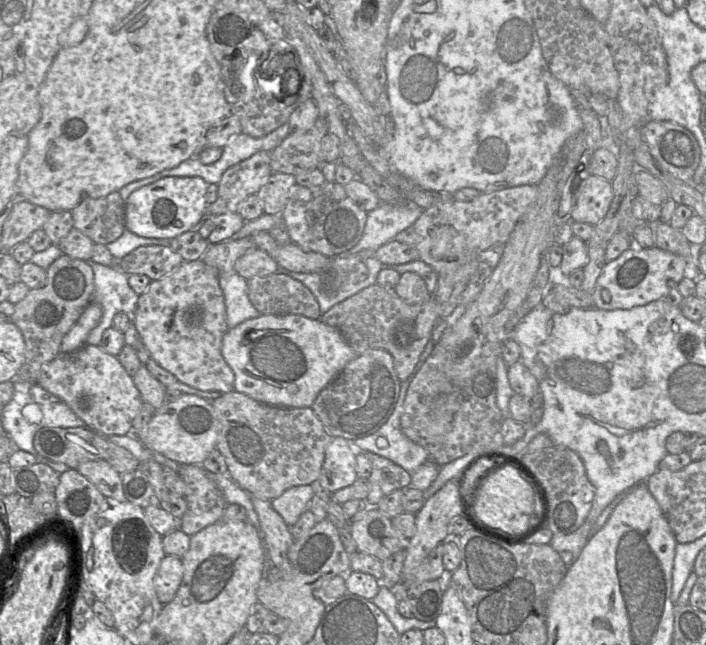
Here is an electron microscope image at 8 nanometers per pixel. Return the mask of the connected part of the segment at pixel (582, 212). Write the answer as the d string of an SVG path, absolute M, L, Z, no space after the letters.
M591 174L584 181L576 207L571 213L572 221L598 224L607 214L613 197L612 181Z

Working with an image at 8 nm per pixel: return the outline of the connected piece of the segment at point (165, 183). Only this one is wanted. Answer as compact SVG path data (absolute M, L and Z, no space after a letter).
M164 177L133 191L125 203L126 229L144 238L172 239L196 229L206 217L208 183L201 177Z

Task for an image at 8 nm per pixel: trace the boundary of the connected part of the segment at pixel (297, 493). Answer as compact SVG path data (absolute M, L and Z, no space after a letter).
M317 484L294 486L271 500L273 509L281 515L285 523L294 525L317 490Z

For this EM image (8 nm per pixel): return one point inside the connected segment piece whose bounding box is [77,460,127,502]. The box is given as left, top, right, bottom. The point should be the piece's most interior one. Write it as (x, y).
(107, 480)

